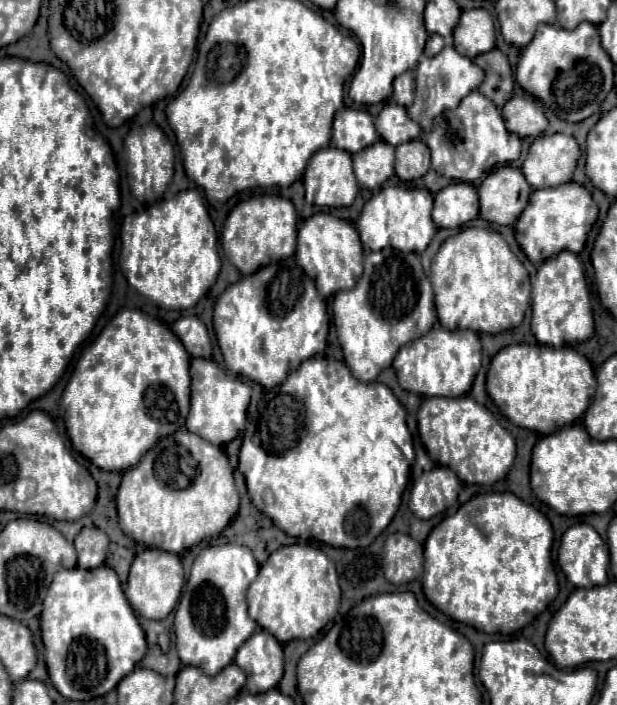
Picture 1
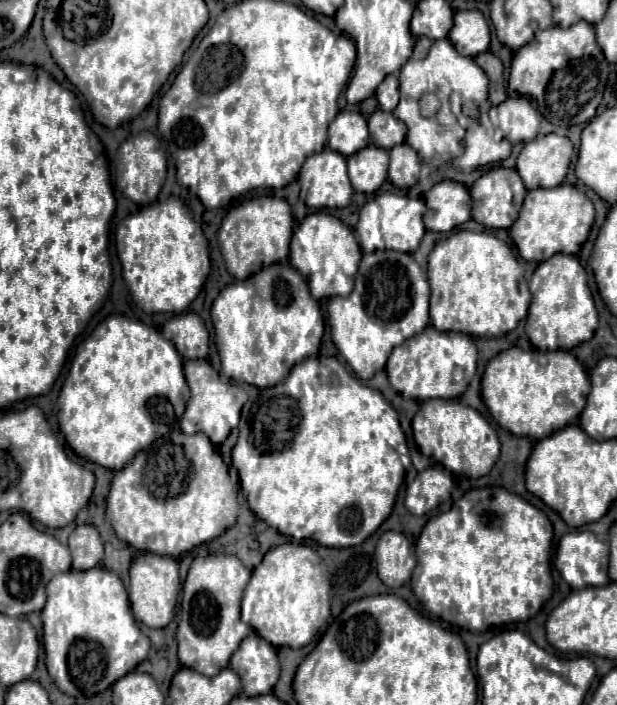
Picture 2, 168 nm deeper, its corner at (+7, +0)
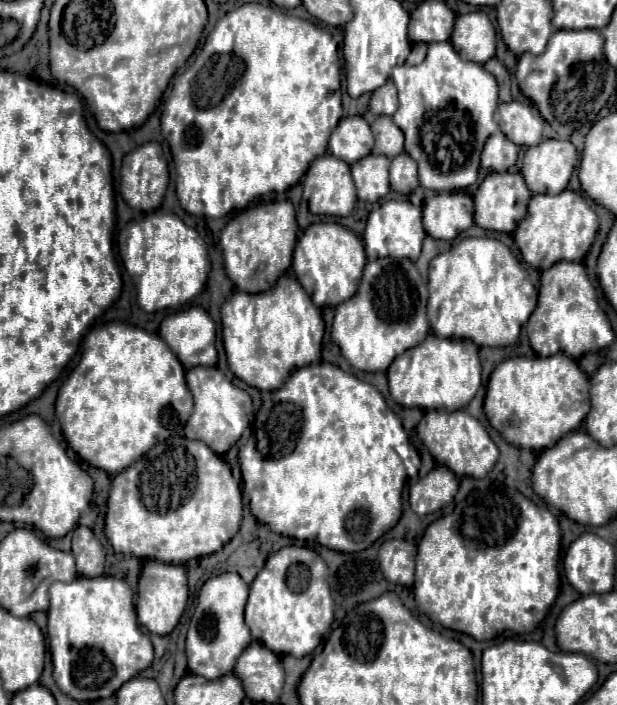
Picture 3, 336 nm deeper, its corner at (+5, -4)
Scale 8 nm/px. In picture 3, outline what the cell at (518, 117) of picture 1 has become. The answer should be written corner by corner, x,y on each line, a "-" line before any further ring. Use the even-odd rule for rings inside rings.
518,100
498,106
502,132
518,146
536,146
542,138
542,116
534,104

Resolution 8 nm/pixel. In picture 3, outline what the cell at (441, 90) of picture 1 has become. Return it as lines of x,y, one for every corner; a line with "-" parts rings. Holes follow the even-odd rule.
450,42
430,44
428,56
422,64
416,66
396,66
392,80
398,88
400,106
396,110
394,124
404,132
404,152
418,164
418,178
424,188
430,190
456,190
466,188
478,180
480,154
488,136
500,132
494,112
498,108
498,84
496,78
484,70
482,64
472,64
456,56
456,50

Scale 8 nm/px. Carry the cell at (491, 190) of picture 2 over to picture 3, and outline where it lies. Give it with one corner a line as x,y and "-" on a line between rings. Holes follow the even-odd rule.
492,172
488,174
480,188
474,194
474,204
476,204
476,214
474,220
480,228
484,230
494,230
494,232
514,232
518,222
526,216
526,206
530,200
530,190
526,188
526,182
520,172

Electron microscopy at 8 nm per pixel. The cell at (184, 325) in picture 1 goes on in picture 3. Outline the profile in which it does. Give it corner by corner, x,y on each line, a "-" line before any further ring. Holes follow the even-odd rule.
190,306
180,312
166,316
160,324
160,338
170,346
170,350
178,356
184,368
194,366
214,366
218,360
216,352
216,324
212,316
202,306

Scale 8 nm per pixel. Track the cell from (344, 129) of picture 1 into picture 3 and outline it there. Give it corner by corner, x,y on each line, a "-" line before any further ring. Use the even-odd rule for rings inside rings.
362,116
342,118
342,122
332,132
328,144
330,154
348,164
354,164
356,160
368,156
372,146
374,146
374,134

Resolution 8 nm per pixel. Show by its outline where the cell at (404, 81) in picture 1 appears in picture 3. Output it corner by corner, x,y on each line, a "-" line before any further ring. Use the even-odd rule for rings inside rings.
388,80
384,86
380,86
378,90
372,92
372,98
370,98
370,112
374,116
380,116
380,114
388,114
392,116
398,108
398,96
396,96
396,86
392,80

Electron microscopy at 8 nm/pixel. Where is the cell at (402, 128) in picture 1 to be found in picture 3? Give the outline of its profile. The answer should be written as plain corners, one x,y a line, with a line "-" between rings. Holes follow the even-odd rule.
378,116
372,122
372,132
376,138
376,144
372,148
374,154
384,154
388,158
394,158
404,150
404,134
392,122
390,116

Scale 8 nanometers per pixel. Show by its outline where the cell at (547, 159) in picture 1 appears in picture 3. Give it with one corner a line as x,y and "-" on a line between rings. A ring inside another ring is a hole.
544,140
528,148
522,176
532,194
558,194
568,186
578,152
570,140

